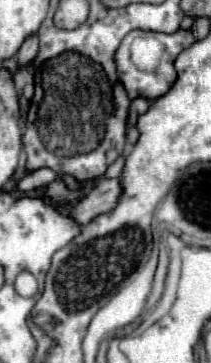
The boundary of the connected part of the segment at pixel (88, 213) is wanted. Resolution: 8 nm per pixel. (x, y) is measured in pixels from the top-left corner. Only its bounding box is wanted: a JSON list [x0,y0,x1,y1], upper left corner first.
[71,179,123,223]

